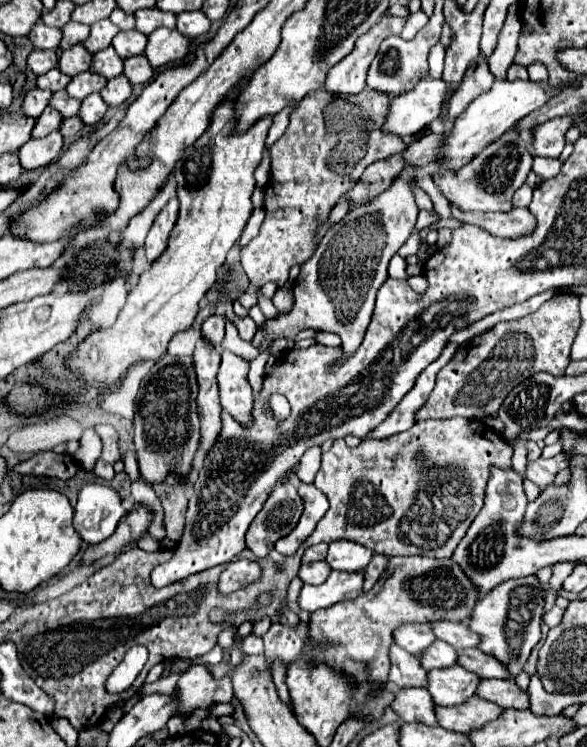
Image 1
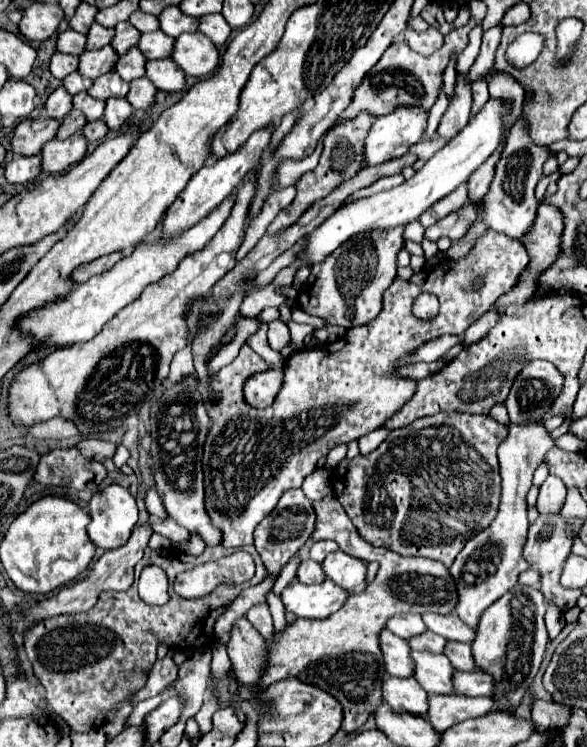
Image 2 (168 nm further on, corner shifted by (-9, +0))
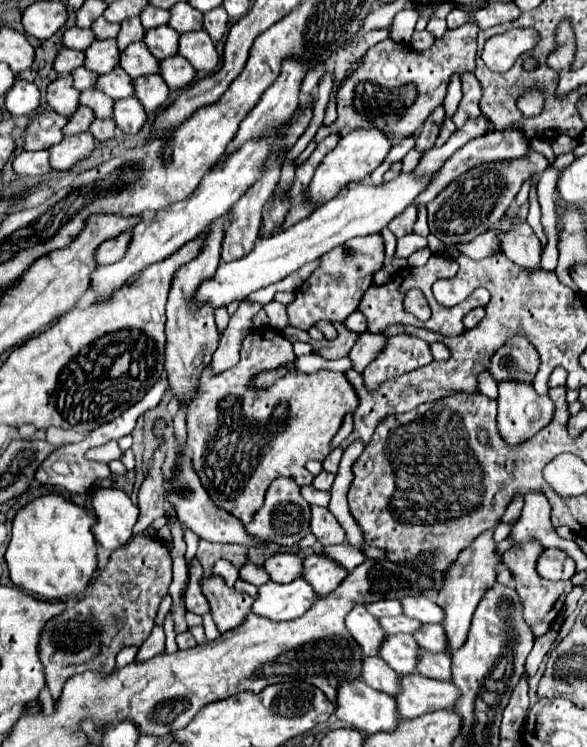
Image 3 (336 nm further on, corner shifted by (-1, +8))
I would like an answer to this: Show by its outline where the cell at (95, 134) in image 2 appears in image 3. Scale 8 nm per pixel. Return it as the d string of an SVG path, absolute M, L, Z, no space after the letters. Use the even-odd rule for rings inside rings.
M105 118L105 120L95 120L95 124L91 124L91 128L89 128L89 132L99 140L99 142L103 142L103 140L111 140L111 138L115 138L115 120L113 118Z

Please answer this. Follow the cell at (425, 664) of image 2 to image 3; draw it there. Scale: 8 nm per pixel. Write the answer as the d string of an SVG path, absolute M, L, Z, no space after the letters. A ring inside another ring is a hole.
M411 634L385 636L379 648L379 658L387 662L397 674L413 674L417 664L417 644Z

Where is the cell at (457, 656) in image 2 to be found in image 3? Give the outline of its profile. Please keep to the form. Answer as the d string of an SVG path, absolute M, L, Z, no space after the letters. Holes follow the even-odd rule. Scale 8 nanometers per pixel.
M421 624L421 628L413 632L413 638L421 648L427 648L431 652L447 652L441 624Z

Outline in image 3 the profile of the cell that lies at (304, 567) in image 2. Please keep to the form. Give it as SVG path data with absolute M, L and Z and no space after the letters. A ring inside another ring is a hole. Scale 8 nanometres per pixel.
M289 552L285 554L273 554L265 560L263 568L265 572L269 574L269 578L273 582L279 582L279 584L287 584L295 578L301 576L301 556L291 556Z

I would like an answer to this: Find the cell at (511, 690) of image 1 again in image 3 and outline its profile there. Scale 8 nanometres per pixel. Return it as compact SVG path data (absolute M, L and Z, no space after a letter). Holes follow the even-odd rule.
M419 648L417 672L435 680L451 680L451 656L445 652L429 652Z

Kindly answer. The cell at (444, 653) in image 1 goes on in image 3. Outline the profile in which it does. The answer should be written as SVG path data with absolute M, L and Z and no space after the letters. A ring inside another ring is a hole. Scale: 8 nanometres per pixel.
M395 616L395 618L379 618L379 624L383 628L385 634L397 634L397 632L415 632L415 628L419 628L421 622L417 620L411 620L409 616Z

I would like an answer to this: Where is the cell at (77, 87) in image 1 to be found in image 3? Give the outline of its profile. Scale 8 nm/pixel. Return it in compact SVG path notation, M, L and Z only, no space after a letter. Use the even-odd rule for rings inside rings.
M121 66L113 68L109 74L99 76L95 88L101 90L103 94L111 96L113 100L121 100L121 98L133 96L133 80Z

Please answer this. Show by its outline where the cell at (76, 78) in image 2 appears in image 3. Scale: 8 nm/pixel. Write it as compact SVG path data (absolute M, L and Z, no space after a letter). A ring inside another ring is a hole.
M77 68L77 70L73 72L73 78L75 78L75 88L77 88L79 92L83 92L83 90L89 90L89 88L95 88L95 82L97 82L99 74L89 72L87 68Z

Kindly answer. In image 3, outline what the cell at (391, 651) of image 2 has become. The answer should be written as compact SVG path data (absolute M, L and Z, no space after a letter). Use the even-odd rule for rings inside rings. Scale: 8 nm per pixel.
M355 604L353 610L345 618L345 626L353 640L363 648L365 656L375 656L379 650L379 640L383 640L385 632L379 628L377 618L373 618L367 610L365 604Z

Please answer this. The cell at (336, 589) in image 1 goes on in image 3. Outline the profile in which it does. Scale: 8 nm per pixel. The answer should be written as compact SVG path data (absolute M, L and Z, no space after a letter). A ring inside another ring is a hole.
M295 578L289 584L267 582L259 586L251 612L273 622L293 620L303 616L317 598L319 596L315 596L313 588L303 578Z

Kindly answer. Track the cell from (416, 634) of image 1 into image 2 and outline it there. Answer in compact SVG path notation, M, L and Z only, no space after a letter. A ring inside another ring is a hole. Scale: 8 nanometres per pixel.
M407 614L407 616L393 616L389 622L387 622L387 630L391 630L393 634L397 634L399 638L413 638L413 636L419 636L421 632L427 632L427 626L423 622L421 616L415 616L415 614Z

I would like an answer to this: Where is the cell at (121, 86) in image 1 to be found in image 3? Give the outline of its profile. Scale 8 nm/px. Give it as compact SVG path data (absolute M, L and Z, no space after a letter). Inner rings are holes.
M143 76L139 80L133 80L133 84L135 84L135 96L141 100L143 108L149 114L157 112L169 98L169 88L161 76Z

